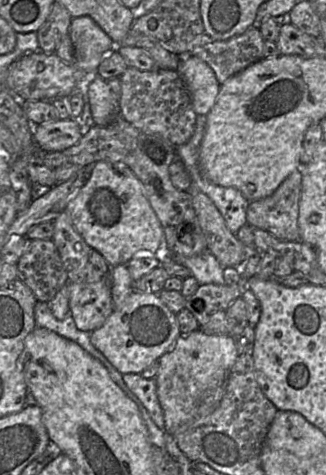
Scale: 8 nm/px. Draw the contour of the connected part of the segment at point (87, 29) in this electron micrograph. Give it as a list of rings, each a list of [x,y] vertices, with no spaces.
[[[89,16],[72,18],[69,35],[74,47],[74,65],[86,73],[95,71],[105,55],[113,51],[113,40]]]

